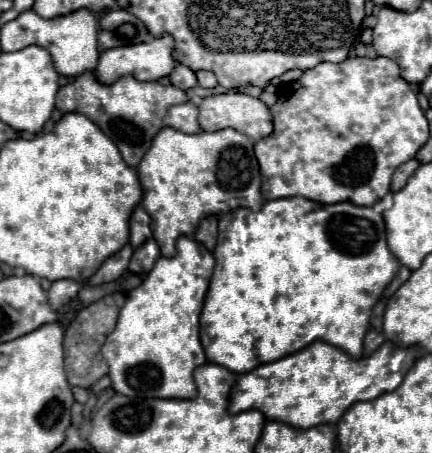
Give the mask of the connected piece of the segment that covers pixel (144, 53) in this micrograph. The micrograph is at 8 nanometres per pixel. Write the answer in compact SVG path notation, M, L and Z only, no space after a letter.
M170 34L158 36L150 42L140 42L140 44L132 44L132 46L120 46L120 48L112 48L112 50L104 50L100 54L98 66L94 70L96 78L104 84L112 84L116 82L120 76L134 76L136 80L144 80L144 82L156 82L164 76L170 76L170 72L176 68L176 58L174 58L174 40Z

